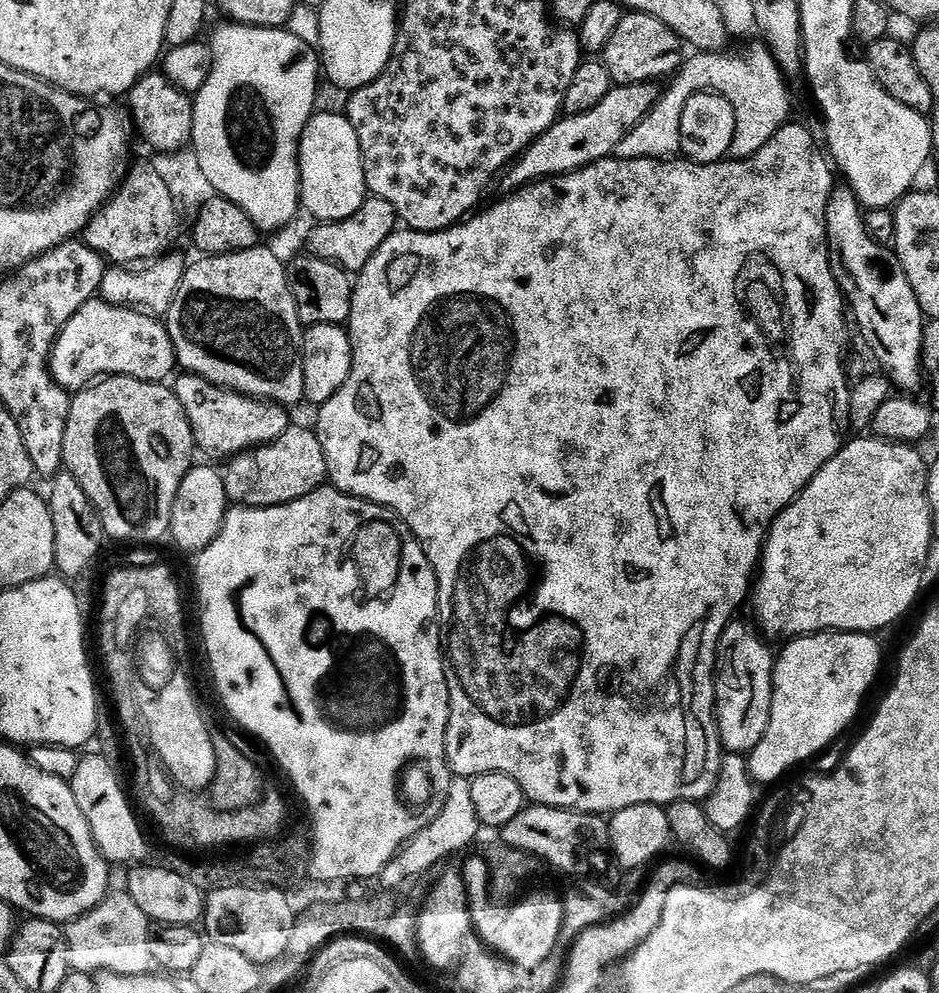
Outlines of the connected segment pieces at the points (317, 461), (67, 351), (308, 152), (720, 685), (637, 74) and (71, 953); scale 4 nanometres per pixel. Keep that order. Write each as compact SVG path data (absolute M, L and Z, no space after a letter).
M290 426L274 442L261 444L259 448L241 454L231 461L228 469L223 469L224 489L233 505L245 508L269 508L279 504L289 504L306 494L316 491L328 480L326 454L322 450L322 442L316 437L311 427L296 428Z
M99 298L87 300L84 305L77 308L75 314L64 321L59 332L60 337L48 356L46 367L52 379L65 390L79 390L93 383L94 378L106 376L129 376L139 380L160 382L176 364L176 352L172 349L167 327L157 317L142 314L135 308L121 308L118 304L108 304Z
M317 111L300 136L300 203L316 222L350 218L369 195L358 134L347 115Z
M725 628L720 636L720 643L716 646L716 667L720 671L715 677L716 712L722 714L718 720L718 727L723 751L750 754L756 749L758 742L762 742L768 729L772 709L774 656L764 649L764 644L760 640L746 641L741 646L740 653L736 653L734 628Z
M629 11L621 15L602 48L602 62L613 81L622 84L648 84L652 80L671 77L682 65L682 41L670 26L666 26L646 12Z
M120 890L113 896L105 895L97 899L88 911L81 916L75 916L73 920L63 925L64 944L68 948L68 966L73 972L87 972L99 974L101 972L113 972L119 976L150 976L157 971L154 957L150 955L150 921L142 910L138 910L138 902L130 898L127 891Z

